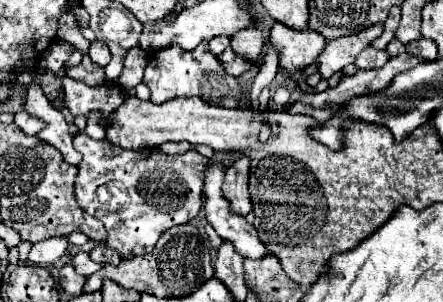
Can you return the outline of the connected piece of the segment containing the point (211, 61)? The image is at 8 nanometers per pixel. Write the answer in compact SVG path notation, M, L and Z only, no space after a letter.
M207 42L199 44L198 48L190 52L180 50L180 46L168 46L154 52L144 70L144 84L150 88L150 100L156 104L162 104L176 96L198 96L204 102L212 102L214 106L224 108L238 108L244 102L244 90L238 78L226 74L224 66L220 66L218 56L208 50Z

